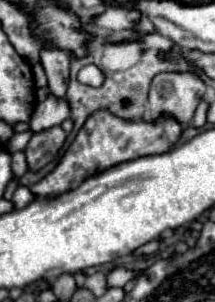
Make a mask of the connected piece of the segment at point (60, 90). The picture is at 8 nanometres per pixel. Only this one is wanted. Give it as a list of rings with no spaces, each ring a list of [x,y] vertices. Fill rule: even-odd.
[[[42,49],[42,67],[48,77],[48,87],[52,95],[64,97],[68,87],[68,69],[70,69],[70,55],[62,53],[62,49]]]

